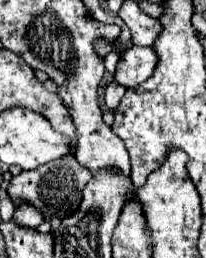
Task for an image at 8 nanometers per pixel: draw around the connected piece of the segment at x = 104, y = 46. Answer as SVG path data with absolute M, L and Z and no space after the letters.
M98 38L98 40L94 42L94 50L96 50L96 54L98 54L100 58L106 58L106 54L110 54L110 52L118 52L118 54L122 54L122 52L126 52L128 48L132 48L132 42L122 44L120 40L108 42L108 40L104 40L104 38Z

